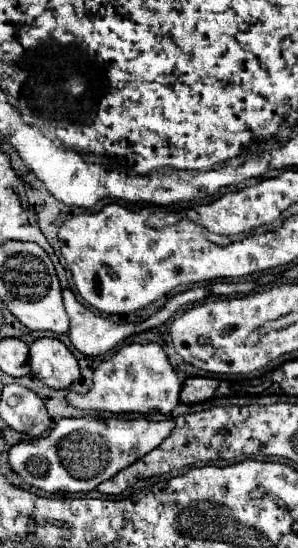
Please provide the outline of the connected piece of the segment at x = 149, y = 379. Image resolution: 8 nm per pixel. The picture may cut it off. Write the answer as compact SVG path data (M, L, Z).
M127 344L119 352L115 352L109 360L103 360L95 372L93 372L93 388L81 396L81 394L67 394L69 404L85 410L97 410L97 412L111 412L111 414L127 414L127 412L139 412L139 414L149 414L149 412L161 412L169 414L177 404L179 404L179 392L181 384L175 376L175 370L171 368L163 348L159 344Z

